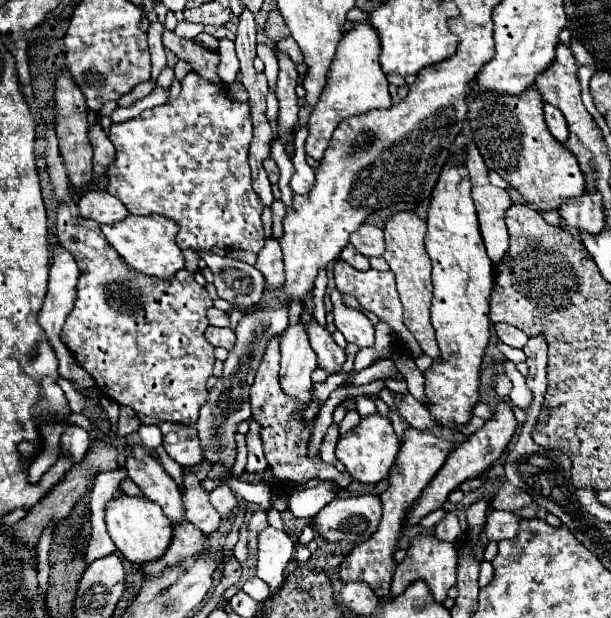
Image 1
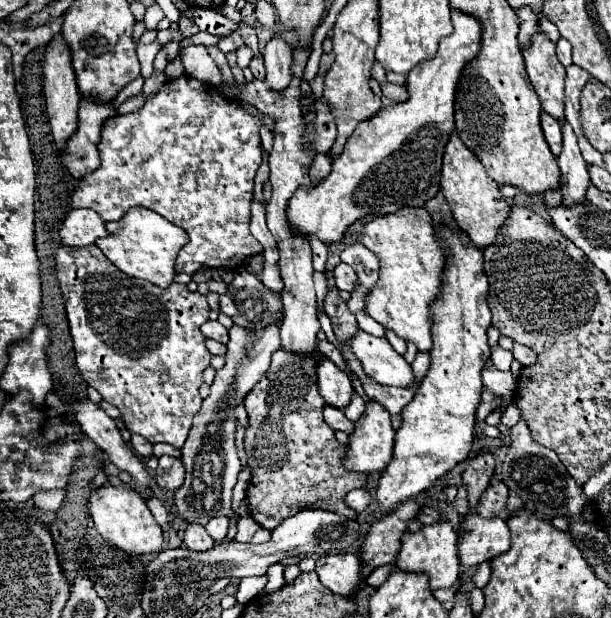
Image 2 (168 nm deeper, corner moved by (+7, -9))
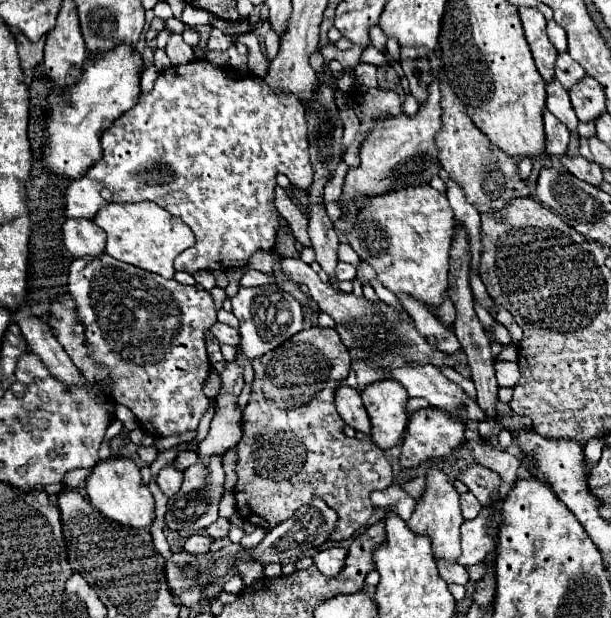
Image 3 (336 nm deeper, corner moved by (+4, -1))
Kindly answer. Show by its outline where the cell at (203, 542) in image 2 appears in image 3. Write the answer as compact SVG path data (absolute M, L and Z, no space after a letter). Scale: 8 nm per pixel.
M191 535L189 539L185 539L183 549L187 549L189 553L205 553L211 547L213 539L211 537L203 537L203 535Z

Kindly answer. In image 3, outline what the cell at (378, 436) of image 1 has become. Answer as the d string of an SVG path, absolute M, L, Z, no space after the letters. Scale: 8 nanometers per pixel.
M381 379L367 385L361 399L371 419L371 439L381 451L389 451L407 425L405 403L409 395L405 387L395 379Z

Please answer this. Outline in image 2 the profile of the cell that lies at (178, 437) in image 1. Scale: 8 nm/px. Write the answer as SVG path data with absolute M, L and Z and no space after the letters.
M160 457L160 465L156 469L156 483L160 489L172 491L184 483L184 465L176 457Z

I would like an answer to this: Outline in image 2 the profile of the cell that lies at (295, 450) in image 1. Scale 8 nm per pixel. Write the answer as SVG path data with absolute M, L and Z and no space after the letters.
M278 349L264 379L244 399L248 411L244 445L252 473L246 503L250 517L268 531L304 509L326 509L356 519L358 513L344 503L344 497L356 487L366 487L370 479L368 473L350 473L342 465L345 445L336 441L334 429L322 419L326 403L318 393L316 377L320 357L324 357L320 351L296 355Z

